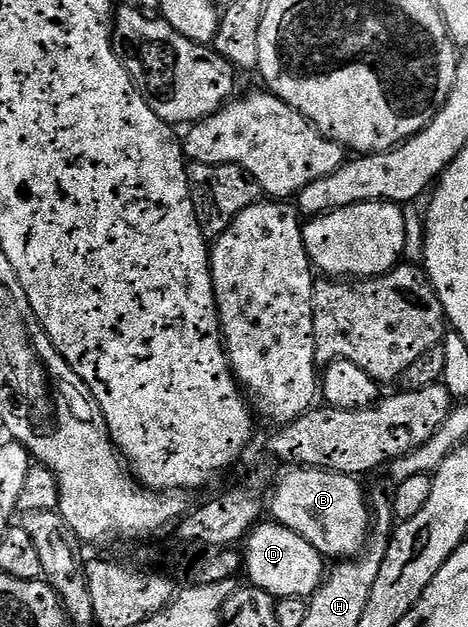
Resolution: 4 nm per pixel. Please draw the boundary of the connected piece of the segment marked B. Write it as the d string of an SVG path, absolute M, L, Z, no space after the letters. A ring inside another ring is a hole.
M299 466L289 467L280 476L280 481L275 481L271 489L272 504L270 500L270 516L277 524L283 528L289 528L294 534L306 538L314 550L318 550L320 555L331 558L339 562L349 558L355 558L364 551L370 535L370 500L364 496L364 488L359 479L337 472L327 472L325 468L301 468Z

